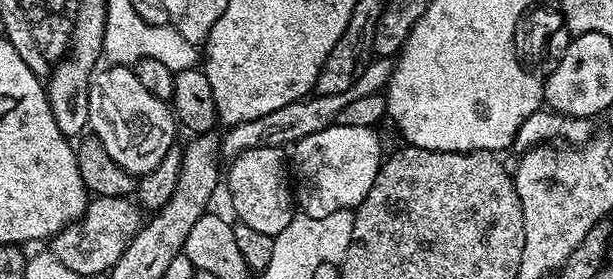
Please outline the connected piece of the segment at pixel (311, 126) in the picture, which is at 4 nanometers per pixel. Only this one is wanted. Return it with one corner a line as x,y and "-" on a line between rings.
391,57
372,58
371,64
353,81
353,85
345,93
337,95
316,95
298,99
295,103
285,105
281,109
273,109
273,113
265,113
265,117
257,117
253,121
234,124
227,136
222,136
221,151
224,156
236,157
245,150
260,147
267,144
268,147
286,148
294,145
298,139
309,137
309,133
317,133
321,129
332,126
335,123
337,113
349,105
349,101
357,101
357,97
369,97
369,93
380,93
391,80
391,74
395,68
395,59

